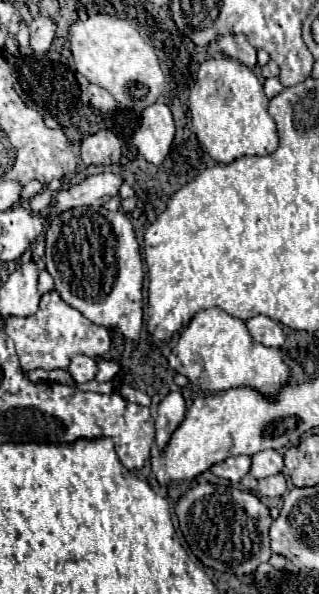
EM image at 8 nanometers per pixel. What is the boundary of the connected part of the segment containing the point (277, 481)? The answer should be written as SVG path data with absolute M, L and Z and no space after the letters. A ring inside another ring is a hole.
M273 475L259 481L259 493L265 497L281 497L287 491L287 481L283 475Z

